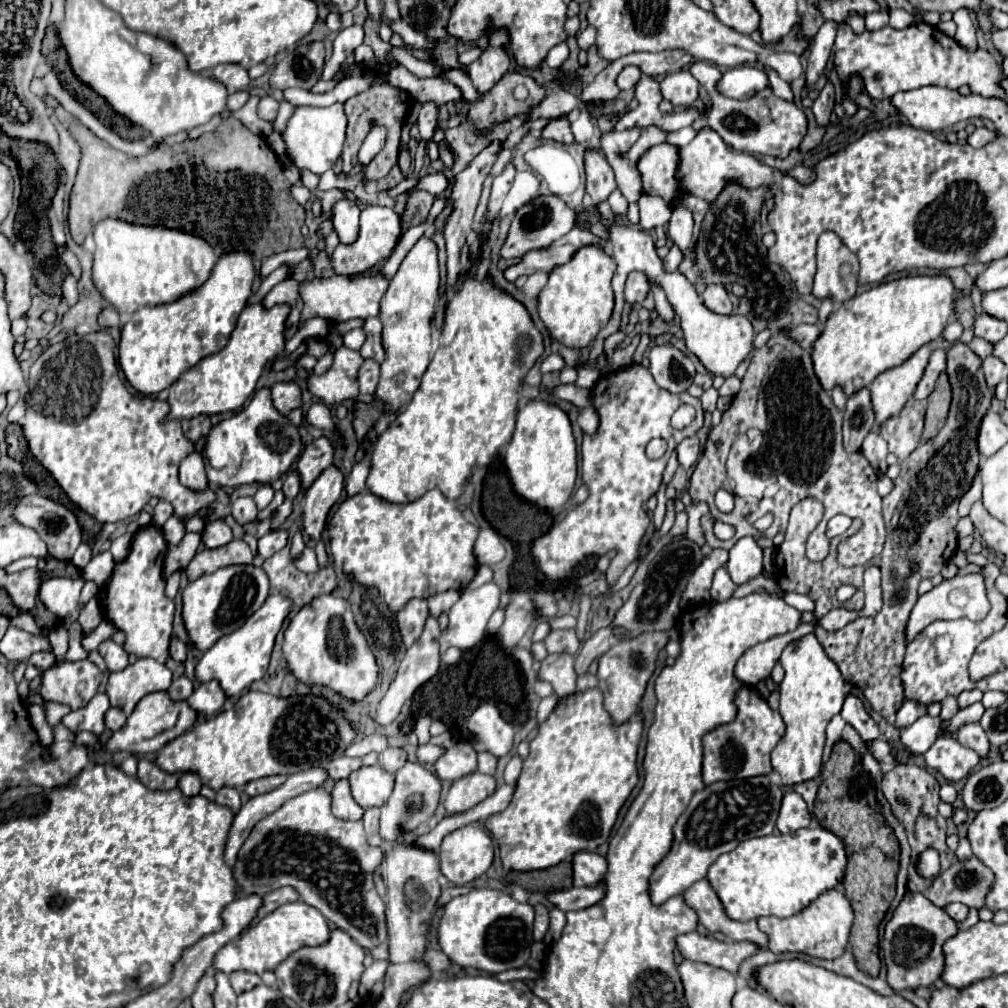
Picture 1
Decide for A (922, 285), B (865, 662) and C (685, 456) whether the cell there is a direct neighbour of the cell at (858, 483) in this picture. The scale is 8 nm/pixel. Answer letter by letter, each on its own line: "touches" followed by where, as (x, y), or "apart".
A: touches (816, 374)
B: touches (886, 531)
C: touches (697, 459)

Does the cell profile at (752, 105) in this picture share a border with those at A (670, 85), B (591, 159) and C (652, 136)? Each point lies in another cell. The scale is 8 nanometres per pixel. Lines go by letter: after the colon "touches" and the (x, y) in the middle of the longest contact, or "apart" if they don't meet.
A: touches (696, 79)
B: apart
C: apart

